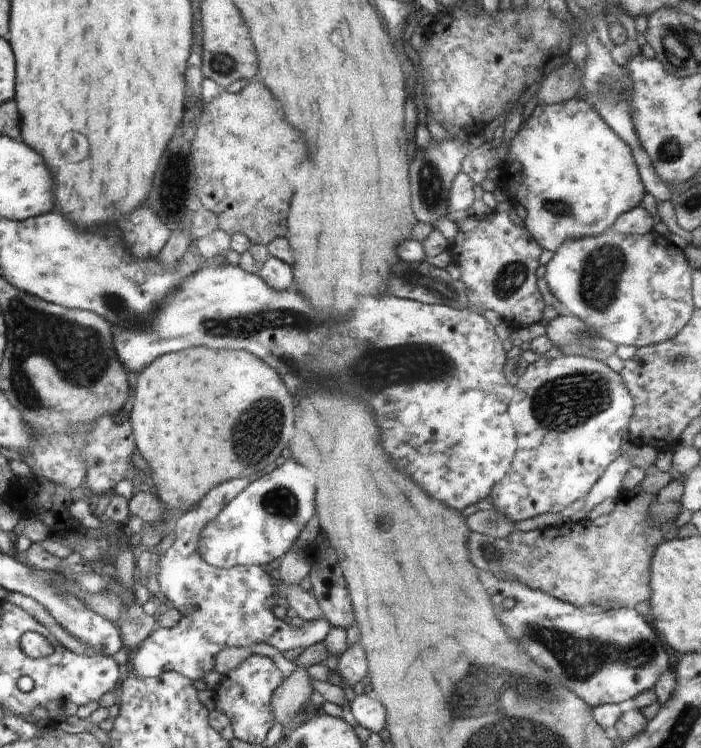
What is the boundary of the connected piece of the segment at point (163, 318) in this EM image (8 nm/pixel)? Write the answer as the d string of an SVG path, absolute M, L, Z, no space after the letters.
M207 263L206 266L192 272L190 276L186 276L176 288L174 292L166 298L166 302L162 304L159 312L152 316L152 324L148 330L144 332L136 332L134 328L112 328L112 346L116 352L116 358L122 362L122 366L134 376L136 370L142 370L144 366L148 366L150 362L154 362L158 356L168 352L180 352L186 348L196 348L208 346L208 348L222 348L244 350L257 356L260 360L264 360L270 368L274 368L274 372L278 372L278 376L282 376L282 382L286 384L288 392L294 394L302 394L302 392L310 392L310 390L332 390L332 392L342 392L346 396L352 396L354 400L362 400L368 408L372 408L372 412L376 412L376 424L380 428L380 440L382 440L382 448L384 452L392 458L392 462L396 464L396 468L404 474L408 474L430 498L454 508L454 510L462 510L463 513L473 509L477 502L484 498L489 498L492 494L494 484L498 484L506 472L510 470L514 453L517 449L517 432L514 428L513 420L506 410L508 404L514 396L514 387L510 385L504 376L503 368L506 364L506 351L502 346L502 341L494 331L494 326L482 315L476 311L471 311L468 307L452 308L450 305L426 304L415 300L393 297L392 295L380 296L380 298L372 298L366 296L360 300L360 306L350 312L344 318L336 318L330 316L326 312L318 312L310 300L306 300L306 296L302 296L302 292L298 292L295 287L292 287L288 292L276 292L274 288L270 288L265 280L262 280L260 275L250 274L240 268L240 265L218 265L212 266Z

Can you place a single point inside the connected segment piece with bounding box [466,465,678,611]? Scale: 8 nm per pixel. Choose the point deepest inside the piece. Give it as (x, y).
(592, 567)

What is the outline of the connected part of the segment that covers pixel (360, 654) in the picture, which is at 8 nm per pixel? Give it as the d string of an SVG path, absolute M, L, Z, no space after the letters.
M360 641L348 646L348 650L338 657L336 670L342 682L352 688L359 689L367 681L367 660Z

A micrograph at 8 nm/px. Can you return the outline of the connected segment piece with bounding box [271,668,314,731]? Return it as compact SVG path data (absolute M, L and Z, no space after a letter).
M296 668L292 676L284 677L284 682L274 690L271 702L274 720L286 731L292 727L292 720L301 712L303 704L309 702L312 696L312 679L305 668Z

